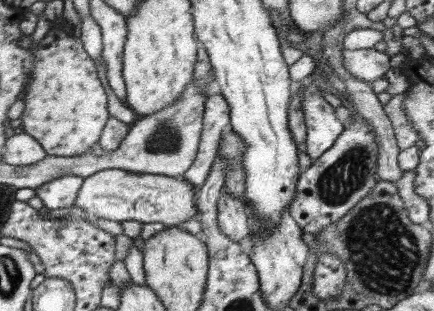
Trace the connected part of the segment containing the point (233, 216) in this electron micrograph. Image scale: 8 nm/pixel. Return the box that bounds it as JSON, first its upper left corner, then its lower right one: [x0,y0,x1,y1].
[217,190,251,242]

